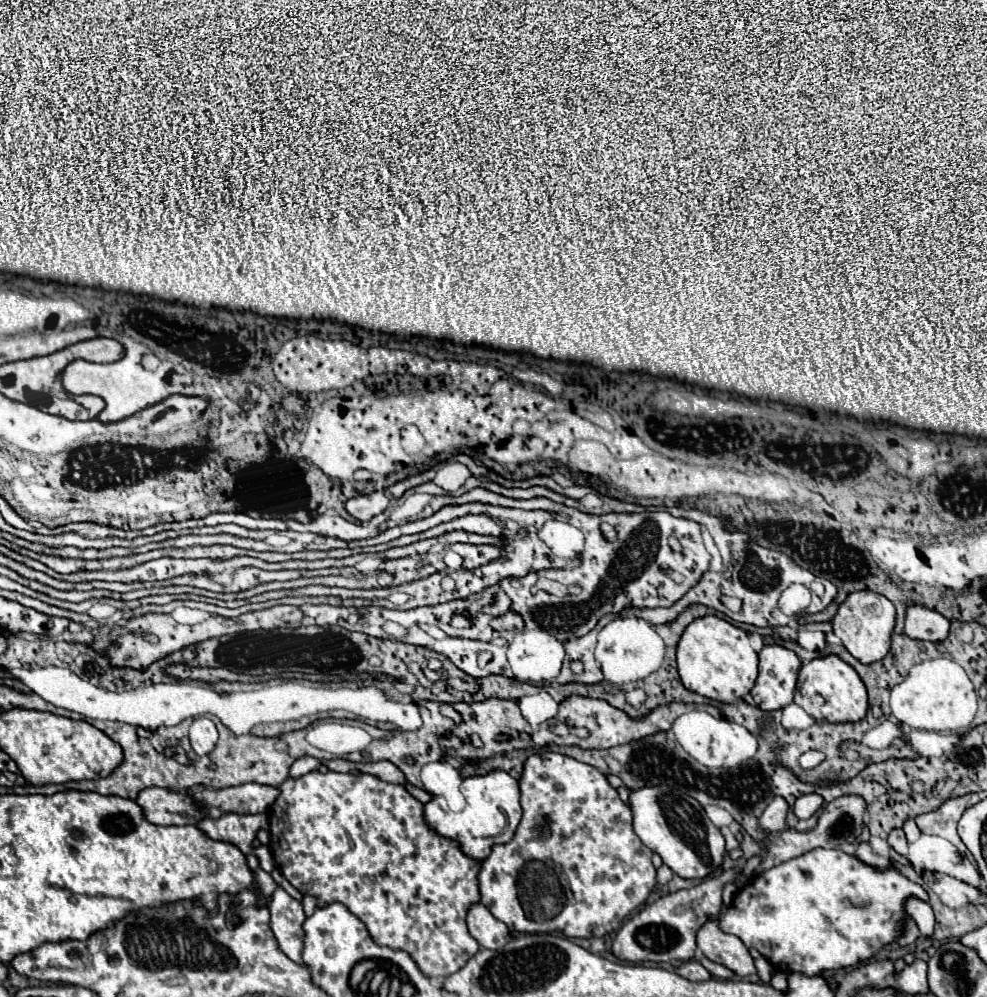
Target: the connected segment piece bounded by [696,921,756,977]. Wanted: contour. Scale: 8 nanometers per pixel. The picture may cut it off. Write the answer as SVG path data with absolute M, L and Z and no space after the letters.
M708 921L698 931L698 949L714 963L726 965L738 977L748 977L756 973L754 961L748 953L748 947L734 935L726 935L718 929L718 921Z

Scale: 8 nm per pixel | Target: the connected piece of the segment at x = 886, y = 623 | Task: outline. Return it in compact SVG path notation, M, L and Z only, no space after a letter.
M856 591L848 595L846 603L840 605L836 617L832 619L832 627L834 633L842 639L842 645L848 649L848 653L860 663L870 665L882 661L888 655L894 621L896 621L896 609L884 595L872 591Z

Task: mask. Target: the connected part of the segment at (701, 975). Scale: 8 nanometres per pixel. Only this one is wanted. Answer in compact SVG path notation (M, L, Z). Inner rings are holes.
M686 961L676 967L676 973L688 981L708 981L712 979L712 973L704 969L698 961Z

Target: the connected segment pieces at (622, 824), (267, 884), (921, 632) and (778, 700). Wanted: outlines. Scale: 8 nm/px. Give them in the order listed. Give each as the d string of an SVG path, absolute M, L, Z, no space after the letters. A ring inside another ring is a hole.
M552 751L528 757L520 779L520 793L524 815L512 841L496 845L490 857L482 861L478 875L482 905L516 933L562 931L566 937L604 937L618 929L622 921L646 901L656 885L652 851L634 833L630 807L626 807L618 797L618 791L598 769ZM542 819L552 821L552 833L546 841L534 841L532 831L542 825ZM572 877L580 879L580 903L574 899L568 885L568 879Z
M260 867L256 868L254 875L256 875L256 883L265 897L270 897L274 891L278 889L276 881L274 881L274 879L270 877L270 874L264 871L264 869L261 869Z
M912 605L906 611L906 625L904 633L910 639L920 639L920 641L932 641L940 643L946 639L950 633L950 621L942 617L940 613L922 607L922 605Z
M766 645L760 651L760 673L750 691L754 705L764 711L776 711L792 703L802 661L794 651L780 645Z

